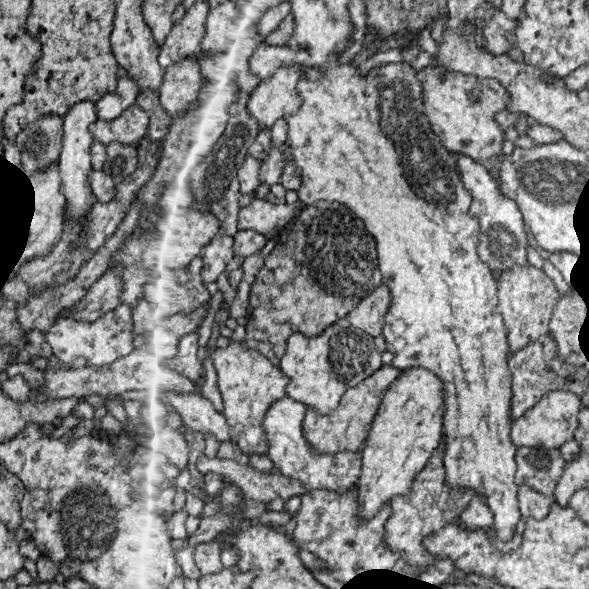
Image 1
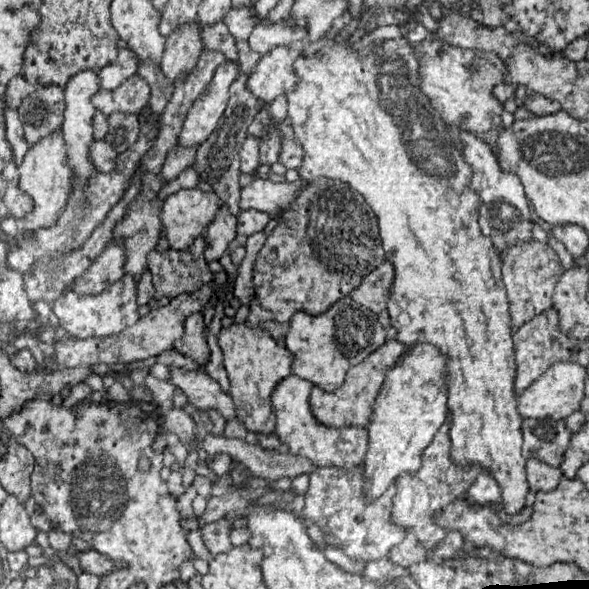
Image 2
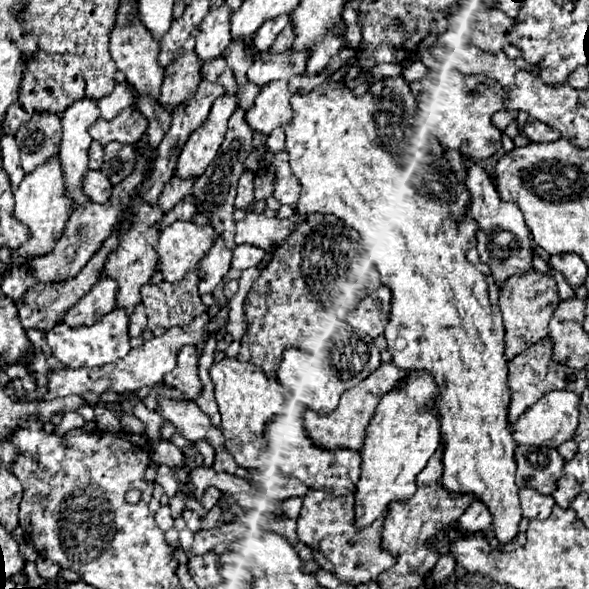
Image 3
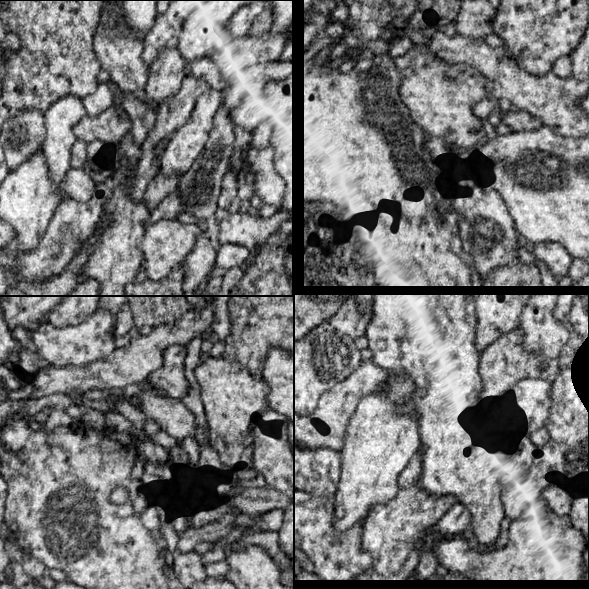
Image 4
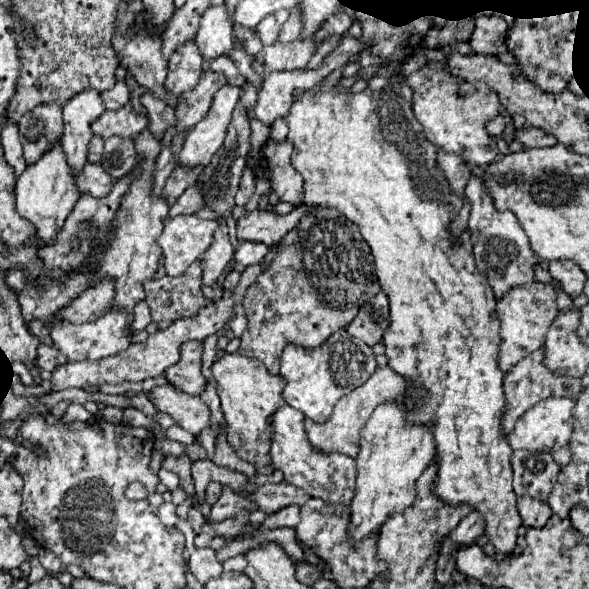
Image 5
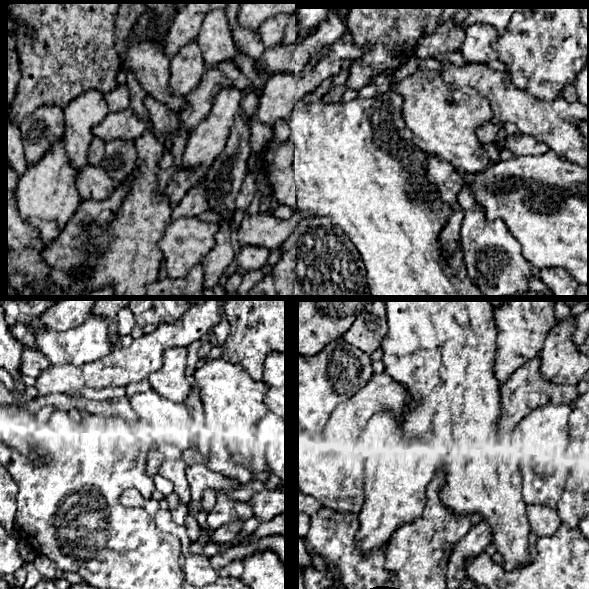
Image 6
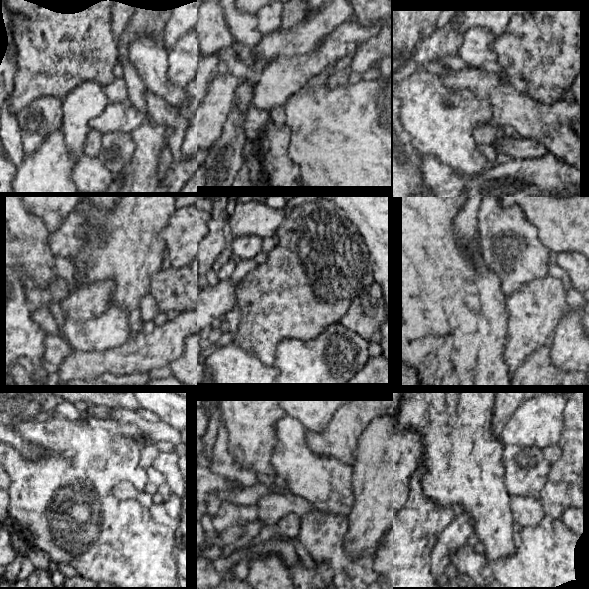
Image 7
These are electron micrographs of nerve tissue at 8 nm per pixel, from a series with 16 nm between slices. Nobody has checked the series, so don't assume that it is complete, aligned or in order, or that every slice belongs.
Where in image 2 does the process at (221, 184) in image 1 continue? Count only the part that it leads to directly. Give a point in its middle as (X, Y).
(218, 161)

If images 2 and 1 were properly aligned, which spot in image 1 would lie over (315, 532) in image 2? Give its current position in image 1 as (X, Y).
(306, 555)

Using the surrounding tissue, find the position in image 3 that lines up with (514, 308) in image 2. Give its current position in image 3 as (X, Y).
(511, 335)

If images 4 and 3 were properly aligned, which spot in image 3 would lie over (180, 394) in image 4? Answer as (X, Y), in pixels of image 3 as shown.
(195, 395)

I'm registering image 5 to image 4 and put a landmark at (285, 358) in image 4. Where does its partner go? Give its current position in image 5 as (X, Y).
(302, 353)

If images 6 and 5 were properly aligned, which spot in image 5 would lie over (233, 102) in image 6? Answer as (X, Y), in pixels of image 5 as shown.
(231, 99)

